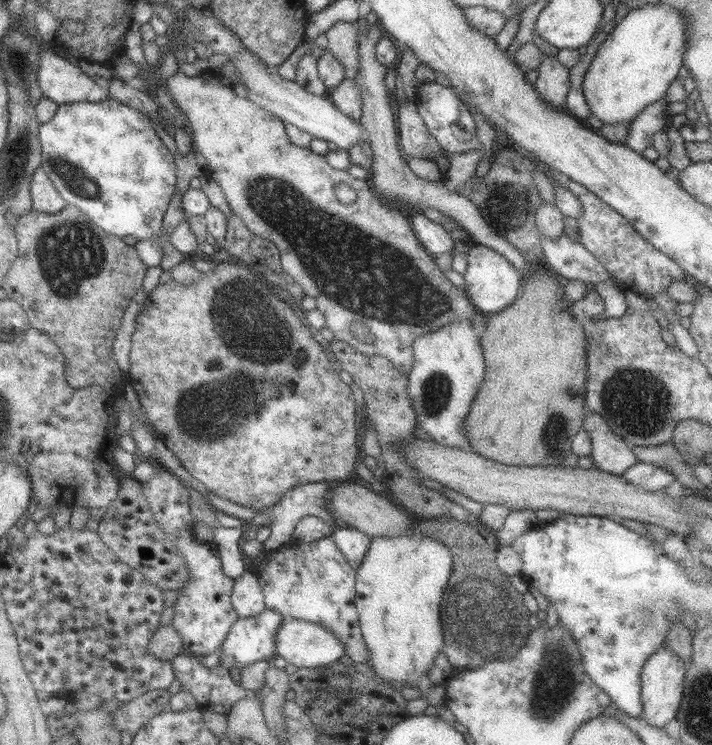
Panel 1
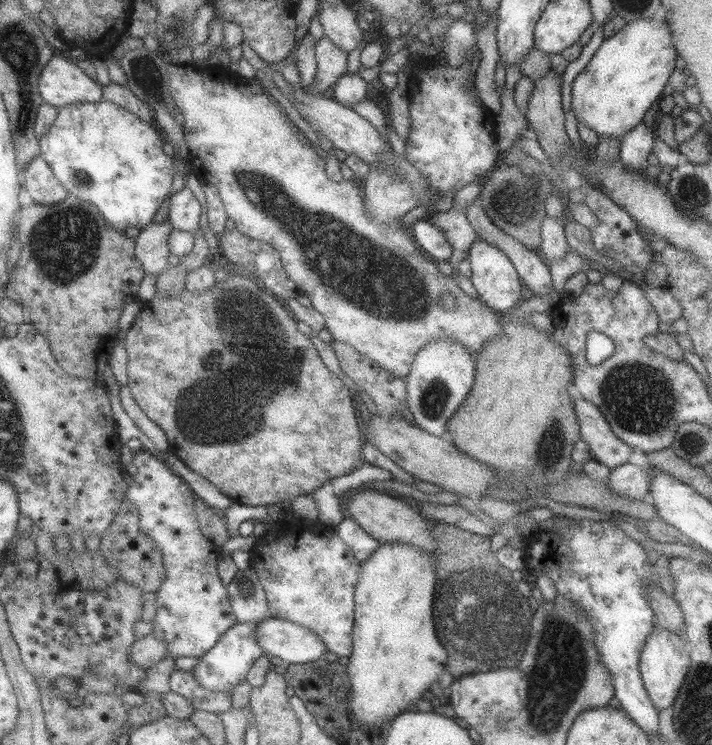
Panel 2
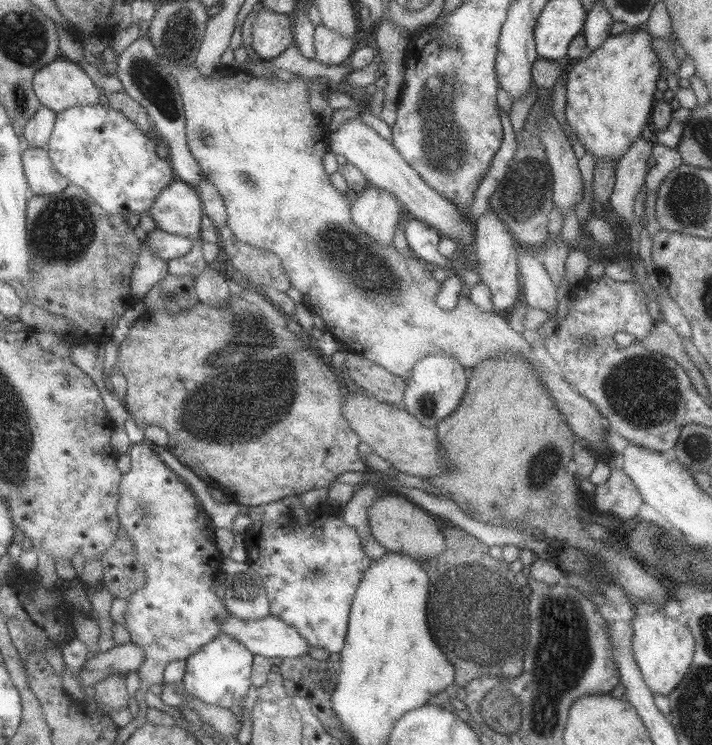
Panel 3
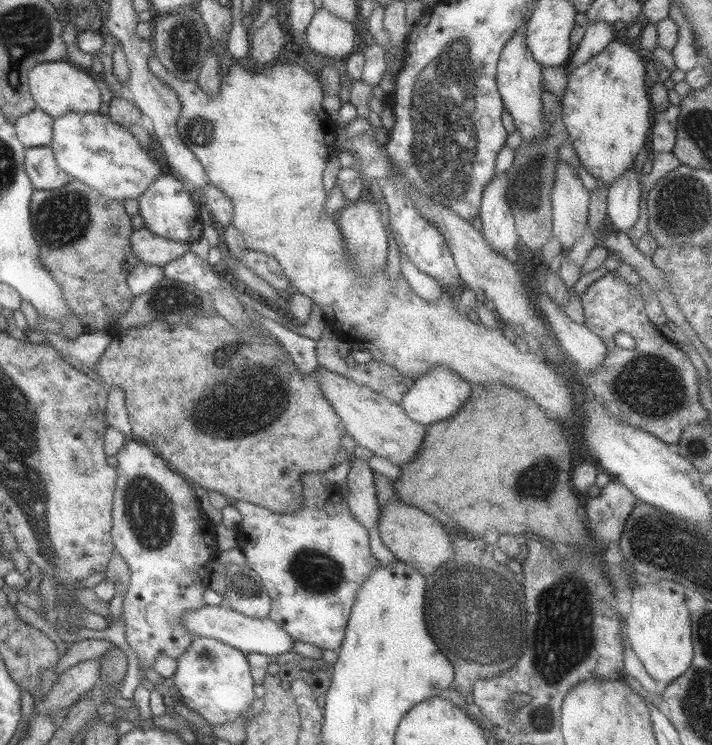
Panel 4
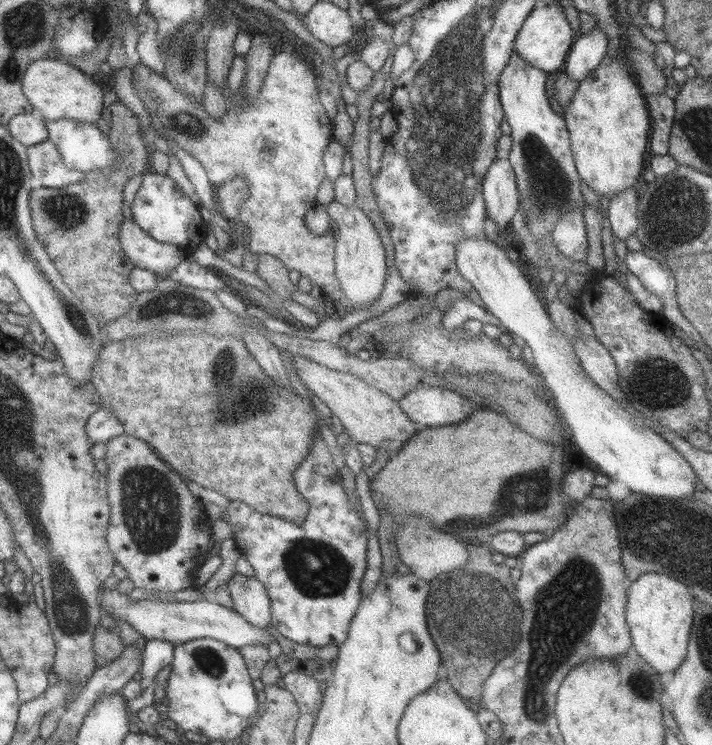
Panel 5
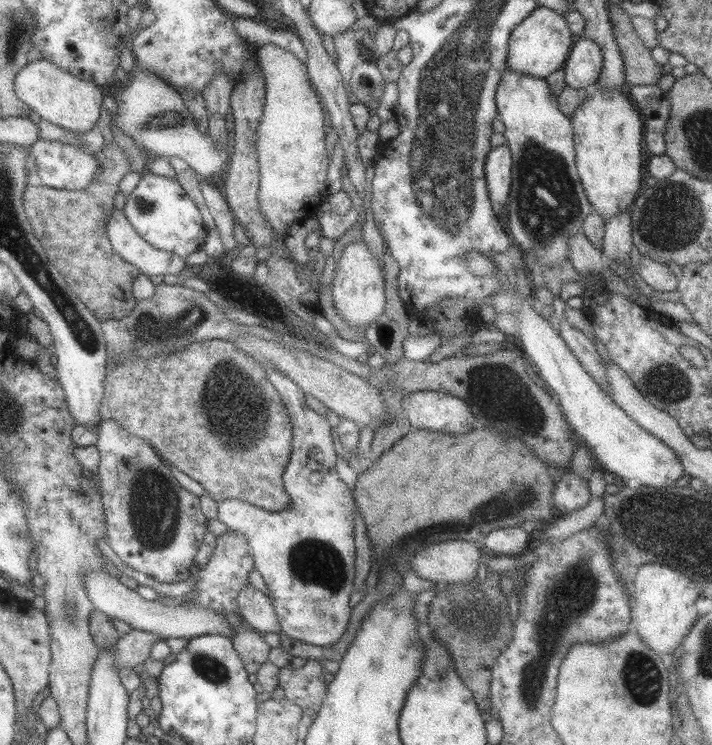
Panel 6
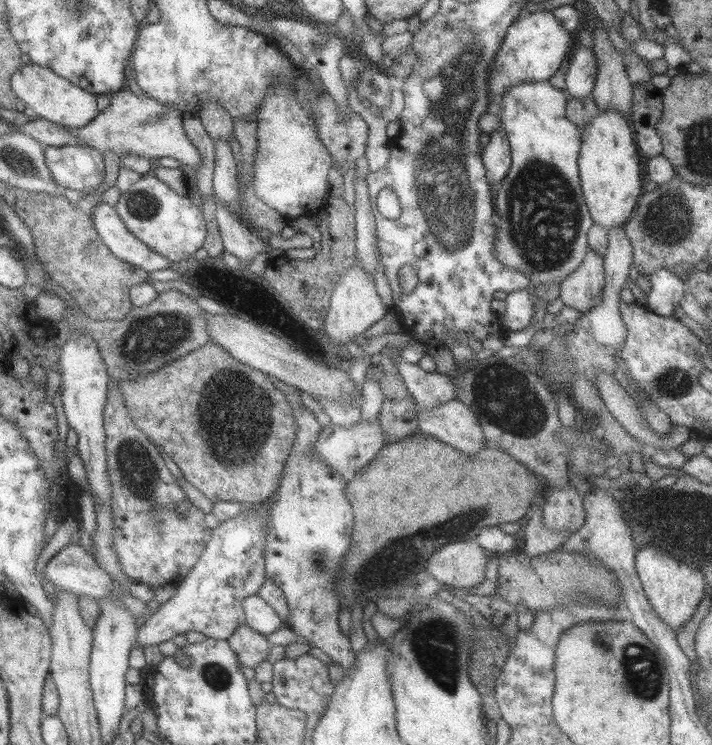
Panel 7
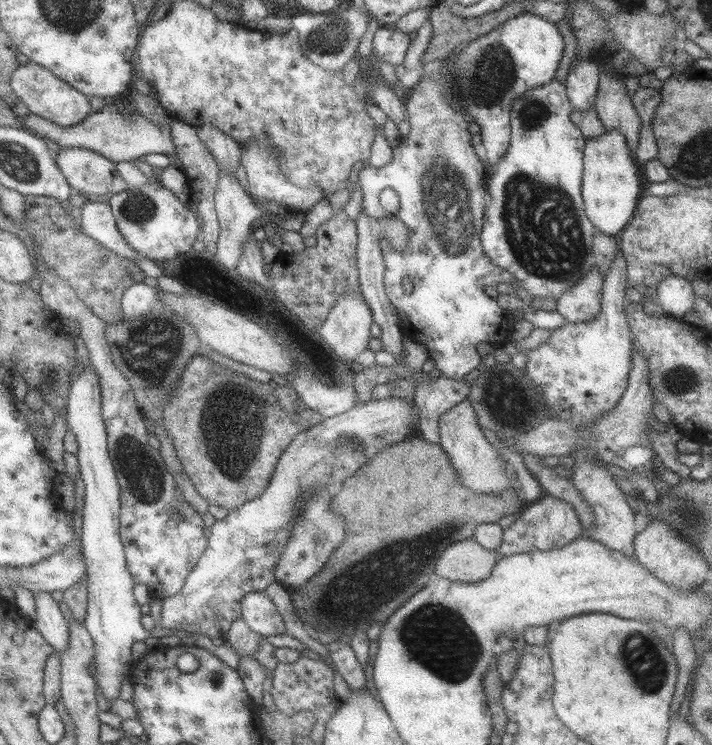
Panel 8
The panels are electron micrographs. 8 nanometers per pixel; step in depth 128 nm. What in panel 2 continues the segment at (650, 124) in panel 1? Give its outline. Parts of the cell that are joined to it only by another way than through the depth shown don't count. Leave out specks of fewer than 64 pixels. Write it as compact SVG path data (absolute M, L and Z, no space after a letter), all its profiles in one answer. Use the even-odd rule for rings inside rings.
M643 122L637 124L620 139L619 162L626 170L644 172L655 140L655 128L647 128Z

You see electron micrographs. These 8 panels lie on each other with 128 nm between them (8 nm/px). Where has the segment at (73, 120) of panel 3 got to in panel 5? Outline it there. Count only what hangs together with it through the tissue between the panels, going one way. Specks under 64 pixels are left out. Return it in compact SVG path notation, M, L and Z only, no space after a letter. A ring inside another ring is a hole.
M60 119L45 121L45 128L48 131L47 139L55 146L68 169L80 170L86 174L89 171L97 173L112 167L117 158L115 149L109 145L109 136L99 132L96 123Z

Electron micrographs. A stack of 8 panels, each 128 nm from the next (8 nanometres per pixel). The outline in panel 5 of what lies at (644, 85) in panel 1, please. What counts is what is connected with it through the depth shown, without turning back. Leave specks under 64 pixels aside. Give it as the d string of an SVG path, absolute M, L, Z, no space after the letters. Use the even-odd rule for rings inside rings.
M618 52L615 56L604 56L591 75L577 82L577 91L571 96L563 114L578 177L589 189L609 199L639 184L651 120L643 92L637 85L635 76L631 75L625 54Z

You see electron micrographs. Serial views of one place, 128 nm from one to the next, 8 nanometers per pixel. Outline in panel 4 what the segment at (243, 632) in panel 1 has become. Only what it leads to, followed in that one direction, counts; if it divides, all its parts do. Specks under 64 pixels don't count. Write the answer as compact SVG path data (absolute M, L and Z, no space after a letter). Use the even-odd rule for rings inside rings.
M197 637L176 658L175 672L170 676L180 701L197 712L205 722L225 724L250 711L253 702L253 679L245 655L240 650L214 639Z

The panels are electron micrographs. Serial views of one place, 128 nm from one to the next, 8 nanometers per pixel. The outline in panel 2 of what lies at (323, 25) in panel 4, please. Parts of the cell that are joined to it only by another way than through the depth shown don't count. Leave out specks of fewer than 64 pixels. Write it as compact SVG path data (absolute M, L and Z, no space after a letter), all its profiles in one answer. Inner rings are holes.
M325 35L315 41L316 74L307 88L298 87L305 95L322 96L339 77L345 75L348 53L333 44Z

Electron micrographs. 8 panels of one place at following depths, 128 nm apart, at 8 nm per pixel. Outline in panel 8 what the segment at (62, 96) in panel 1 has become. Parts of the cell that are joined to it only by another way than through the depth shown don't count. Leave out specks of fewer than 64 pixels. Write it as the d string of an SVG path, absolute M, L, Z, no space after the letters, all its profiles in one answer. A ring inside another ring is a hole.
M28 62L19 65L10 78L10 88L16 98L20 100L30 114L49 120L59 127L69 127L79 124L91 113L90 97L75 91L69 84L55 77L49 70L38 64Z

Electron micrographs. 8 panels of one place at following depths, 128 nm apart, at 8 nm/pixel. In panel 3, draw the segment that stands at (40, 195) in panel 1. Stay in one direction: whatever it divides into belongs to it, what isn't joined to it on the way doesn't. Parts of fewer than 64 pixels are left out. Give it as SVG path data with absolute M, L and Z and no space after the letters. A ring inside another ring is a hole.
M27 147L21 154L24 175L33 195L54 195L68 185L53 166L45 149Z

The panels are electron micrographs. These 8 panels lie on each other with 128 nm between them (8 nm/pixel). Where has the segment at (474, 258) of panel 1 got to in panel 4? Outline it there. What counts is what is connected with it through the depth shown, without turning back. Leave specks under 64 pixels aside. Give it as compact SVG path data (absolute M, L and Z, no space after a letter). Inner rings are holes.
M506 172L492 177L483 187L478 218L481 222L481 234L487 244L515 261L520 247L516 244L518 236L506 197L508 187Z

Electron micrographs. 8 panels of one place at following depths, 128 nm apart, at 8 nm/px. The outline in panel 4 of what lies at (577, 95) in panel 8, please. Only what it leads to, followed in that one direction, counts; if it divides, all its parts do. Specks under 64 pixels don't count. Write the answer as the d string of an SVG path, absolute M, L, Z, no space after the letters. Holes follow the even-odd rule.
M596 20L584 25L584 35L579 44L569 57L568 69L573 69L580 64L591 60L598 52L601 52L611 41L615 40L617 34L611 27L611 23Z

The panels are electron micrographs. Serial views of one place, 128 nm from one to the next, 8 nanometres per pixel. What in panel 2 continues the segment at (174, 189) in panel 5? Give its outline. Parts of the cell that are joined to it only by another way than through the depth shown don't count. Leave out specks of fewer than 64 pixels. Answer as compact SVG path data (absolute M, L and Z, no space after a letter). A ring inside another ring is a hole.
M187 186L170 196L167 219L169 219L171 229L195 232L198 230L200 214L199 202L193 197Z

